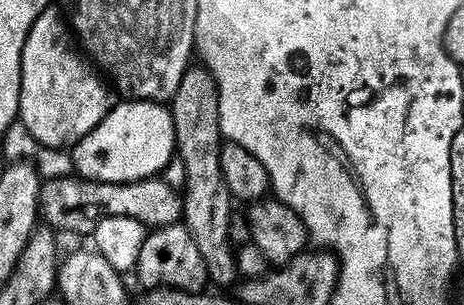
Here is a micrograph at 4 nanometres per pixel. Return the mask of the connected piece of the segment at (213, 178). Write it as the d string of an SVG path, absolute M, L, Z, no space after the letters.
M191 65L186 69L168 108L173 119L175 154L185 171L182 223L199 248L207 278L213 284L228 285L239 276L236 253L230 243L234 200L220 171L222 136L219 131L218 92L215 80L205 66Z

